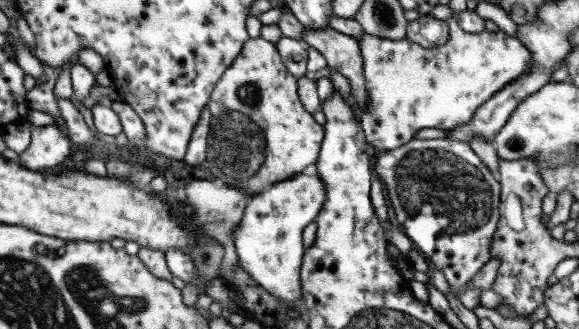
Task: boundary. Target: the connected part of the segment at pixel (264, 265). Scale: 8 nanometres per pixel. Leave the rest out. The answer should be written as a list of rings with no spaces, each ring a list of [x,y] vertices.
[[[298,173],[274,183],[272,187],[254,196],[246,205],[242,220],[234,233],[239,265],[264,289],[280,301],[302,300],[300,273],[304,254],[302,230],[316,220],[326,201],[324,182],[316,175]]]

